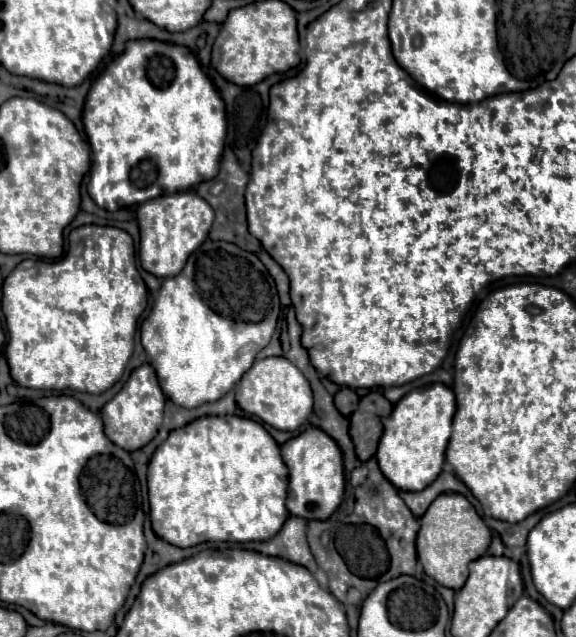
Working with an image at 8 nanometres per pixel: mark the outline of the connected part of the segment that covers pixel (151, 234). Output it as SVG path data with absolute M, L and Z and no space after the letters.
M194 191L160 195L158 199L146 201L138 207L138 225L140 225L140 265L144 271L156 277L174 277L182 271L188 255L196 251L214 221L212 207Z

